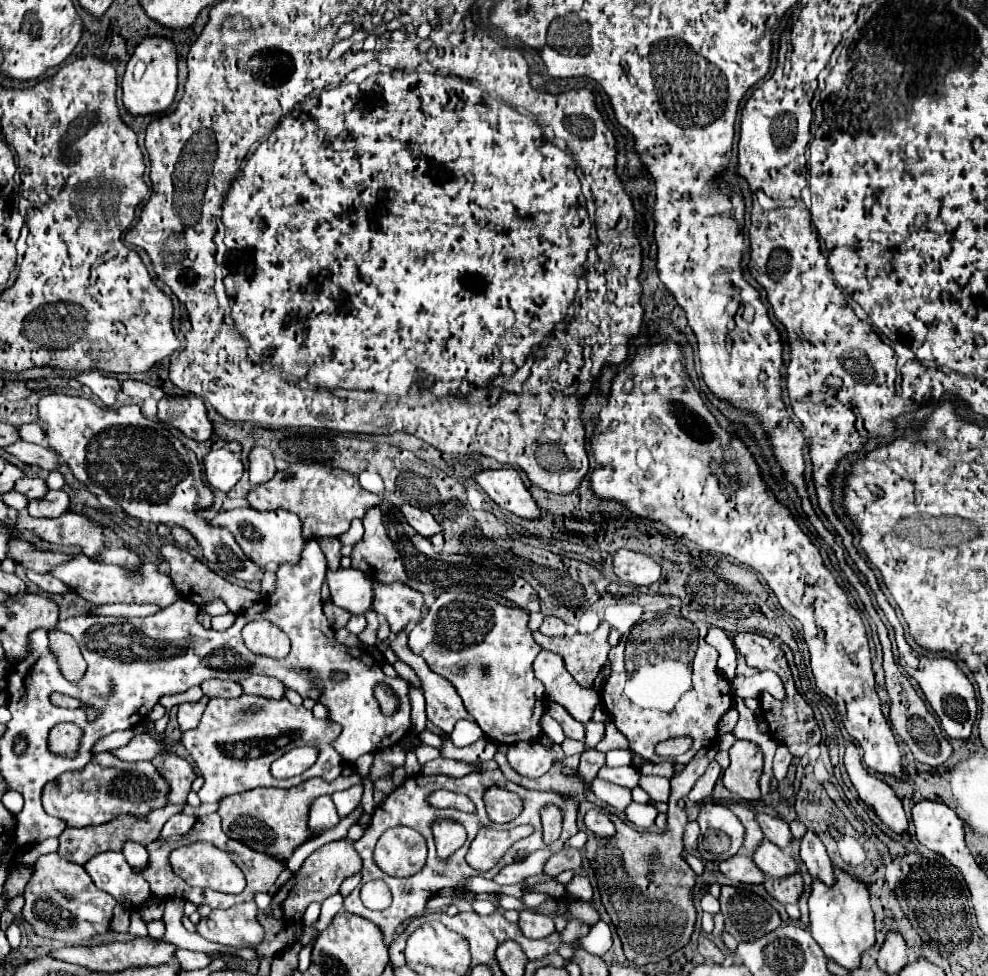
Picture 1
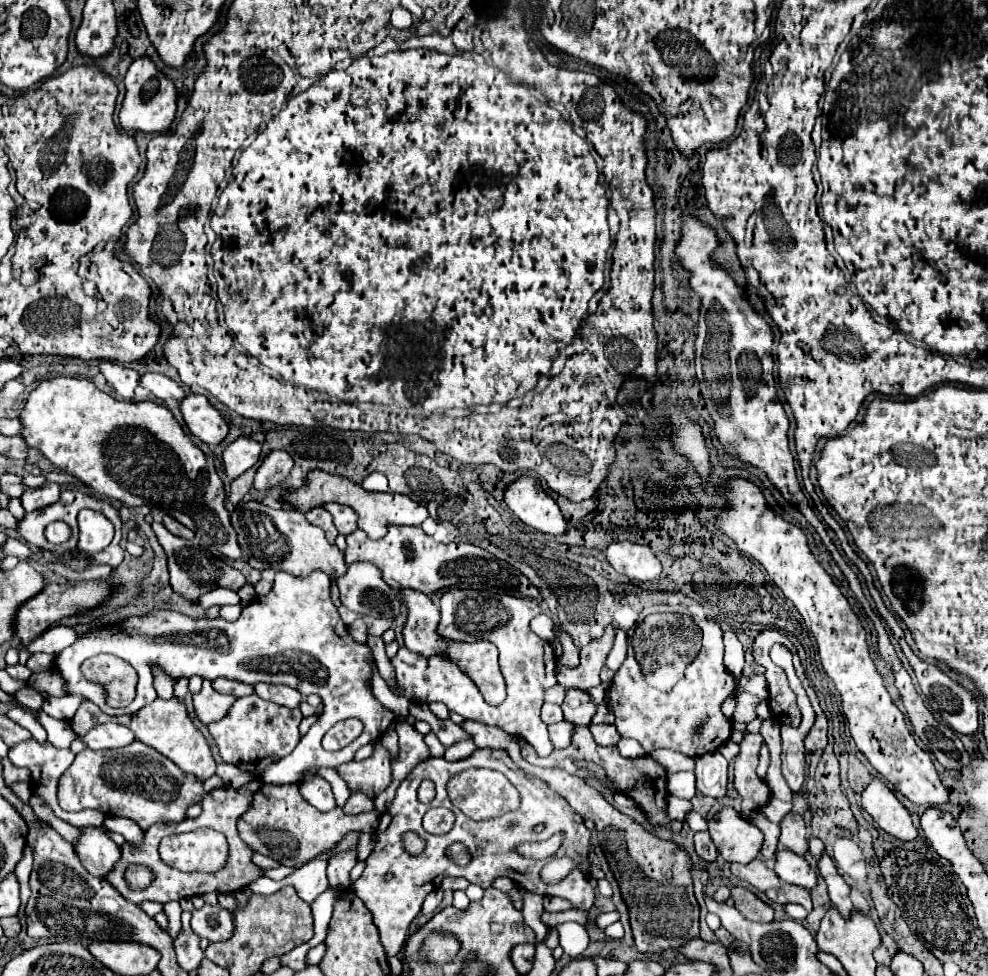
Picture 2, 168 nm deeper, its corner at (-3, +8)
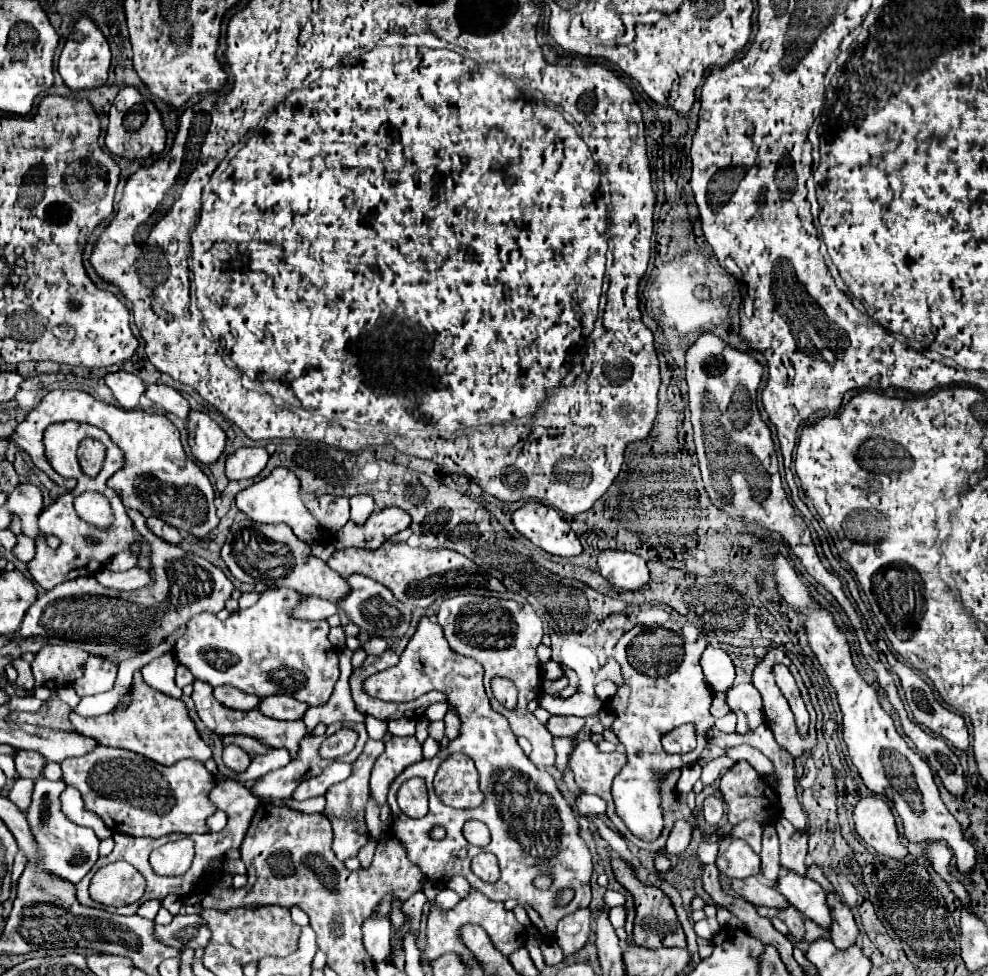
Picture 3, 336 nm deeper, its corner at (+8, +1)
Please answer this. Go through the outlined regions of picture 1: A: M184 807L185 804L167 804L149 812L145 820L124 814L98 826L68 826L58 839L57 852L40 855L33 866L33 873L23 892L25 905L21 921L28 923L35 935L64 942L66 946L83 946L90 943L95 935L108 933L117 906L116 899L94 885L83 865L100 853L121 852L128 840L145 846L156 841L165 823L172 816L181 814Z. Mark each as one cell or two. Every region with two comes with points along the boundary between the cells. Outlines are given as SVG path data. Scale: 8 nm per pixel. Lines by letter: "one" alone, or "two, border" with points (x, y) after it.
A: two, border (56, 852), (67, 860), (82, 866)

